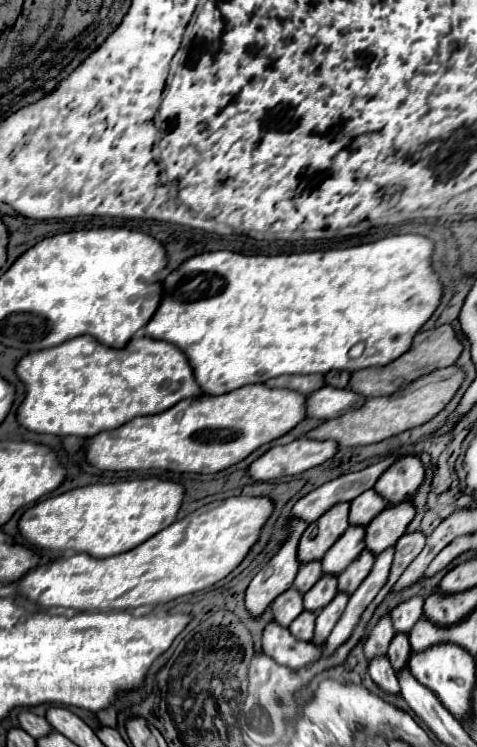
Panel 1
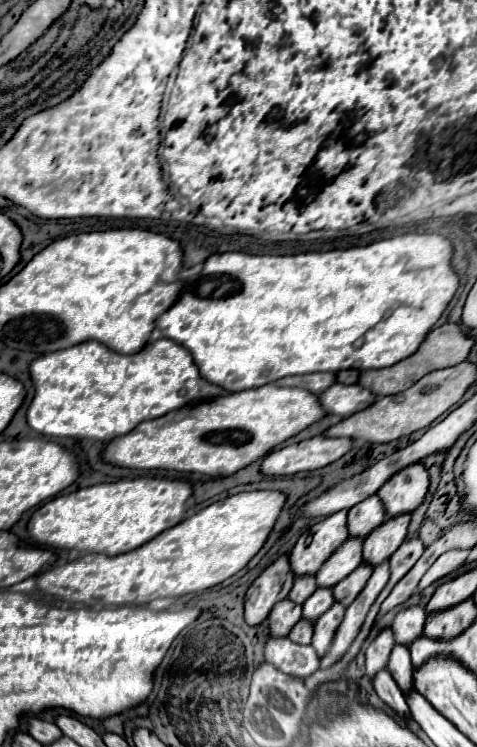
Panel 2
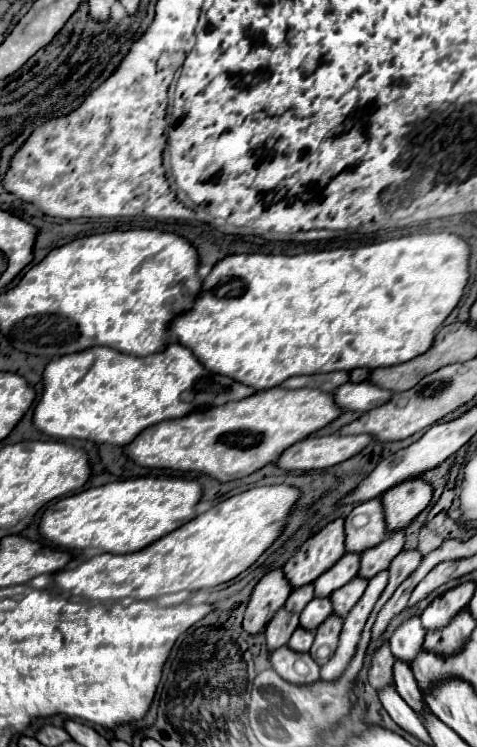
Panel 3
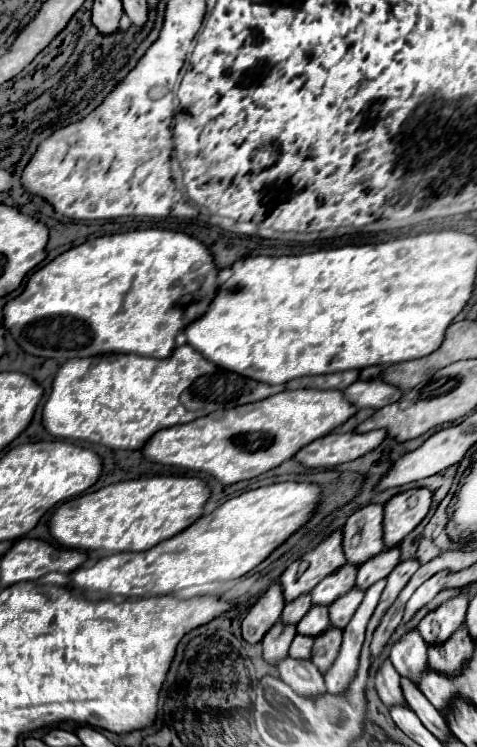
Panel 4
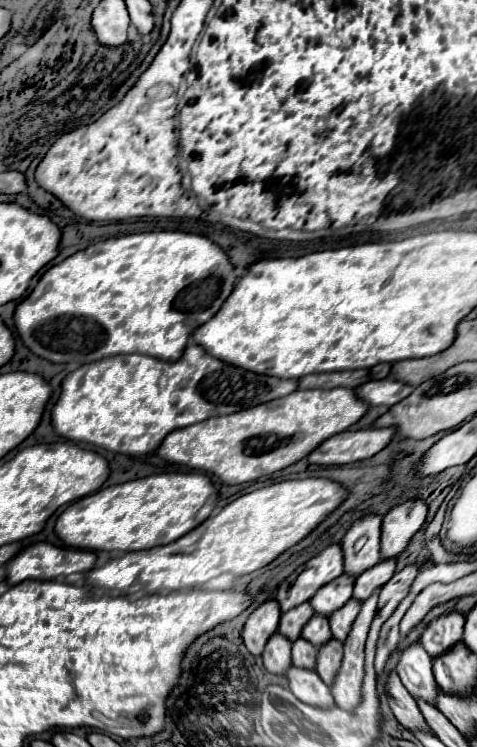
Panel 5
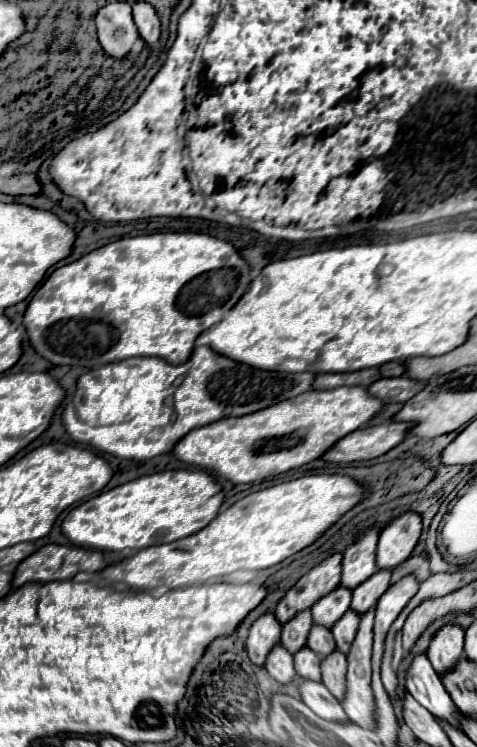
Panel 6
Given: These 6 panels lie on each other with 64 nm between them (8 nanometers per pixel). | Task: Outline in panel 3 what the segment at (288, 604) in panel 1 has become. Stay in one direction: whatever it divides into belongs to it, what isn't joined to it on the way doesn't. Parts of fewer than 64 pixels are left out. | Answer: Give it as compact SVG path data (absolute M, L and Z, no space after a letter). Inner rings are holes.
M280 608L272 620L266 626L266 642L268 642L268 650L274 650L278 646L288 644L290 634L294 632L294 628L298 626L298 614L296 612L288 612L284 608Z

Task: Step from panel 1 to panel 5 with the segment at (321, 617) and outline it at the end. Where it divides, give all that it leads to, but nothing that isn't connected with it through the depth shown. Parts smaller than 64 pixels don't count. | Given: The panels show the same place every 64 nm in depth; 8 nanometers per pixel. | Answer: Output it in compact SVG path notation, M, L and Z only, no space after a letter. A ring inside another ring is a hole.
M330 638L318 648L316 672L328 686L334 680L334 670L338 670L340 662L342 662L342 642L338 638Z

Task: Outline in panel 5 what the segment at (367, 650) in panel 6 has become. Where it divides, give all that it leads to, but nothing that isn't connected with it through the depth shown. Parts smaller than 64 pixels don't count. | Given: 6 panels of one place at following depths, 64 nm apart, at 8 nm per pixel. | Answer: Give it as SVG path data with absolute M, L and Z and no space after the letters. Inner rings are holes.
M380 588L374 590L370 598L364 600L348 636L344 642L344 658L342 664L334 676L332 682L332 696L336 704L348 712L356 708L360 702L360 686L362 686L362 676L364 676L364 644L368 636L370 622L376 612L376 602L378 602Z

